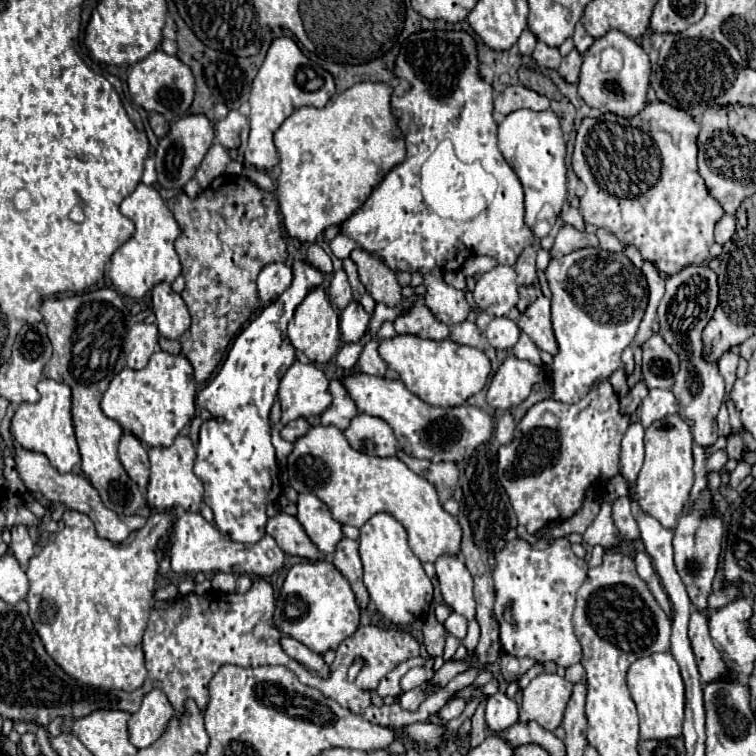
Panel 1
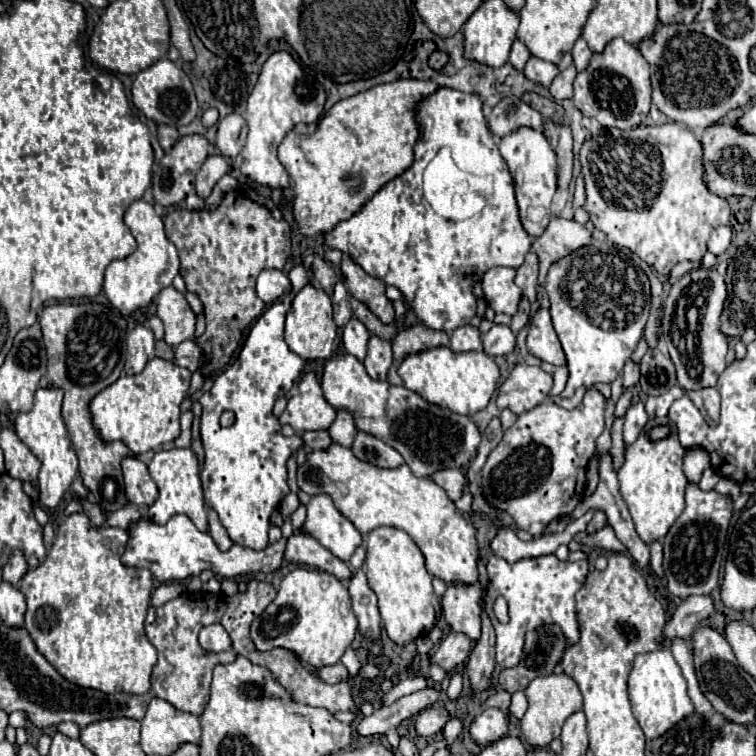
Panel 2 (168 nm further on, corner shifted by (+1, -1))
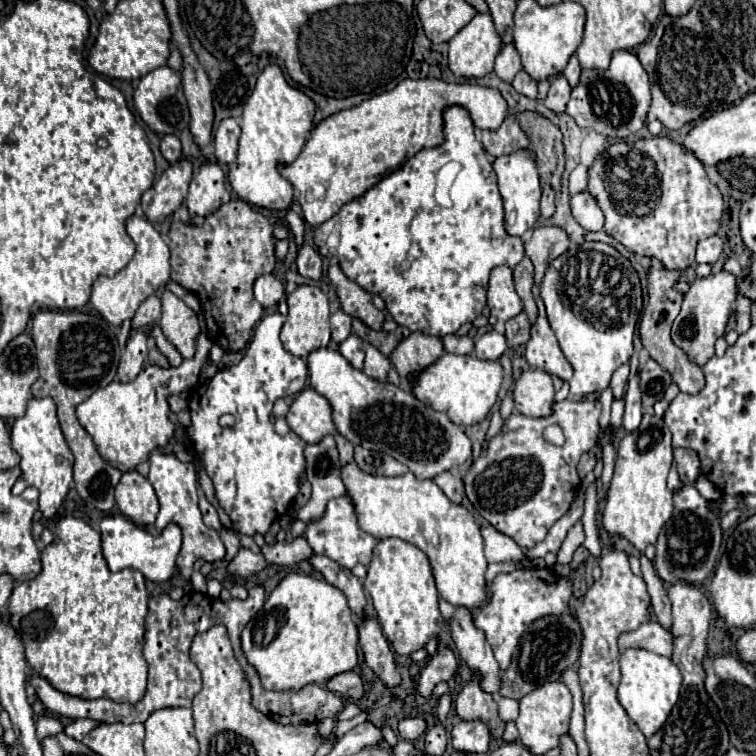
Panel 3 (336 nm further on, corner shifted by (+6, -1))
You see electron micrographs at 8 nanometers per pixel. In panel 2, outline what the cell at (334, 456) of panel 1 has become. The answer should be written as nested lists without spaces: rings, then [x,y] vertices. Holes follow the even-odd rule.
[[[332,444],[330,452],[312,452],[304,466],[298,468],[300,490],[314,494],[330,494],[336,508],[362,532],[368,534],[378,526],[394,526],[404,530],[426,558],[432,576],[450,584],[476,584],[480,546],[476,542],[476,526],[454,506],[446,492],[430,478],[418,478],[408,464],[402,468],[378,468],[358,460],[350,448]]]

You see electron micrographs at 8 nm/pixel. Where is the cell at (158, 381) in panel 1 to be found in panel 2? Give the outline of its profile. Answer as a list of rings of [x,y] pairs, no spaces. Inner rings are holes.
[[[152,358],[136,376],[120,376],[88,404],[98,438],[102,442],[120,440],[136,456],[174,442],[180,436],[180,404],[188,394],[190,376],[192,372],[188,368],[162,358]]]

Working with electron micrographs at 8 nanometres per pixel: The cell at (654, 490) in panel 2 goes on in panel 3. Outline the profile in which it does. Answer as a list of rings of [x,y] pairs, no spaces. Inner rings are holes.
[[[643,414],[641,426],[625,434],[619,442],[615,474],[607,490],[607,504],[601,516],[603,528],[609,534],[627,538],[639,552],[655,544],[663,524],[673,512],[673,492],[667,488],[667,474],[673,464],[673,446],[669,428],[653,414]]]

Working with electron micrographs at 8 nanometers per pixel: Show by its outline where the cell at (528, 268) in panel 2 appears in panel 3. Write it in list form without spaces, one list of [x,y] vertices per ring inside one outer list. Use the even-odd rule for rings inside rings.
[[[527,256],[513,268],[513,278],[515,278],[513,280],[515,282],[515,290],[517,290],[519,298],[525,304],[525,312],[527,312],[529,320],[535,322],[535,318],[537,318],[537,306],[535,306],[535,300],[533,300],[533,294],[531,294],[533,264],[531,264],[531,260]]]

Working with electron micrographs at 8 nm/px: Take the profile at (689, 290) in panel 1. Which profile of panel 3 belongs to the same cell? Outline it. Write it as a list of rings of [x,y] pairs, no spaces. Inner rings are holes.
[[[729,272],[695,278],[689,284],[689,290],[683,294],[681,312],[677,314],[671,326],[671,340],[673,344],[677,344],[677,348],[681,348],[689,356],[689,360],[693,360],[693,364],[705,366],[715,356],[715,340],[725,334],[725,326],[731,316],[735,298],[737,298],[735,276]]]

